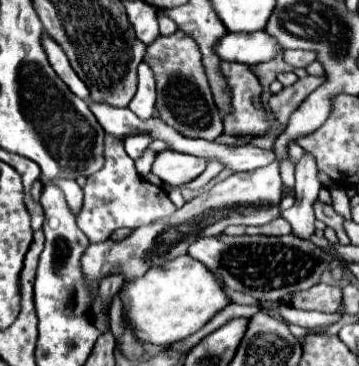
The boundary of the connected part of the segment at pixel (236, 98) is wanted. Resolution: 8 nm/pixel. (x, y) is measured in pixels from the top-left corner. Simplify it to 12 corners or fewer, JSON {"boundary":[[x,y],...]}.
{"boundary":[[221,61],[231,111],[225,135],[271,131],[263,85],[245,63]]}

